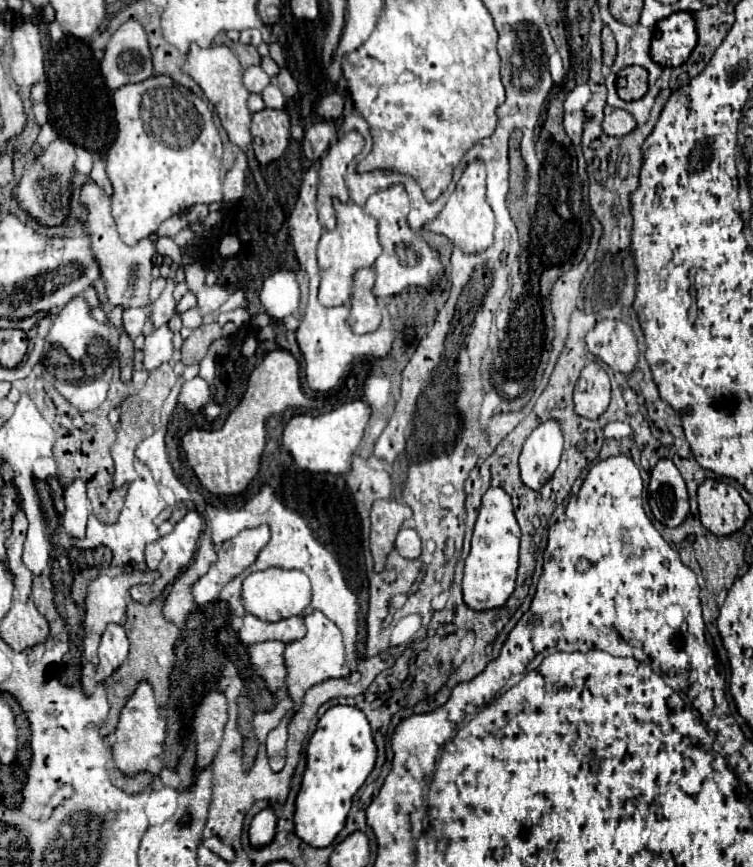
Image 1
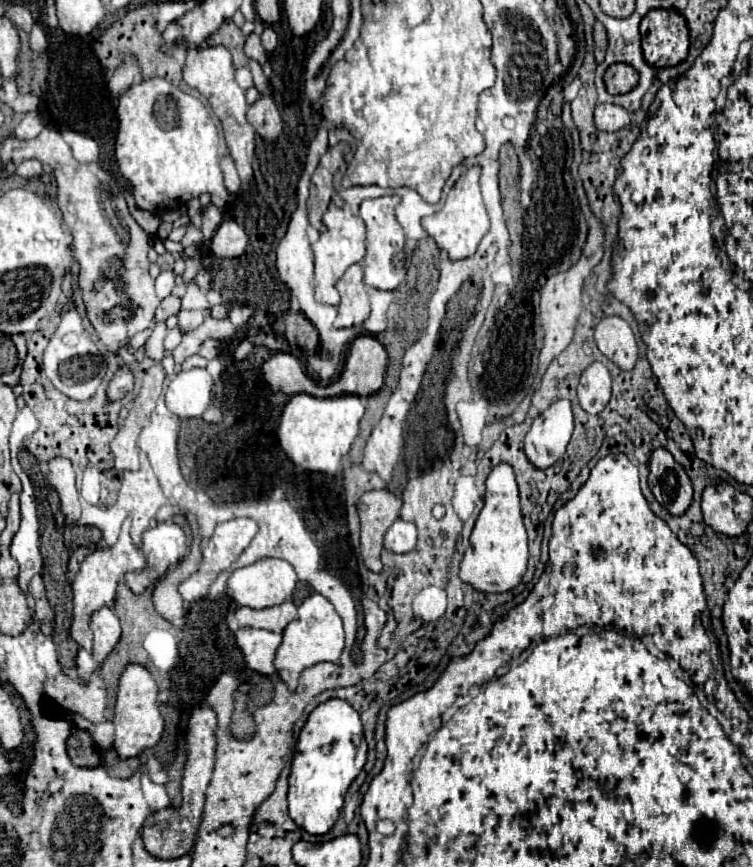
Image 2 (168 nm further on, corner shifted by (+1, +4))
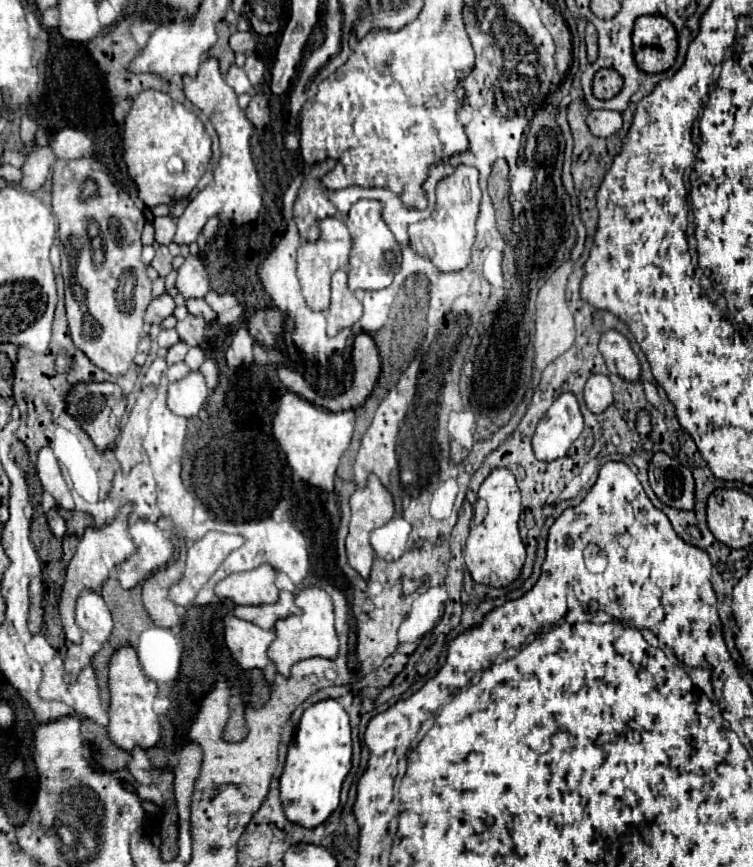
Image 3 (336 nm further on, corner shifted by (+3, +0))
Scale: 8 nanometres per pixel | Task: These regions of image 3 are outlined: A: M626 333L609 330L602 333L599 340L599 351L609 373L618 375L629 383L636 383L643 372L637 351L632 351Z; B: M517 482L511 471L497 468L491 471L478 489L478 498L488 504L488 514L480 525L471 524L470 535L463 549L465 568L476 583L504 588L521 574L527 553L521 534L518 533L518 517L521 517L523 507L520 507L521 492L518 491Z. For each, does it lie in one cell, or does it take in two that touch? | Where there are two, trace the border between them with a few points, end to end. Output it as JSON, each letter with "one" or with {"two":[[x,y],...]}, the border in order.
{"A":"one","B":"one"}

